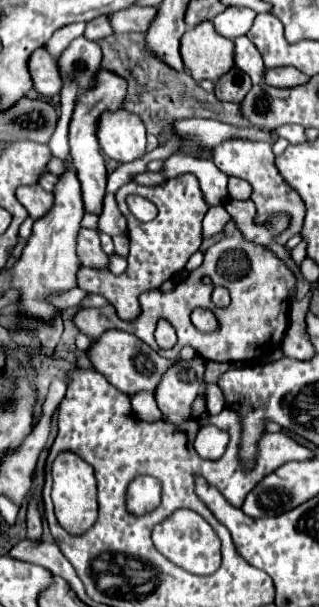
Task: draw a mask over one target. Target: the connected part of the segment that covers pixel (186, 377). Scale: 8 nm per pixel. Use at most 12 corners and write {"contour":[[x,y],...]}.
{"contour":[[179,361],[155,399],[163,419],[181,425],[203,387],[203,365]]}

